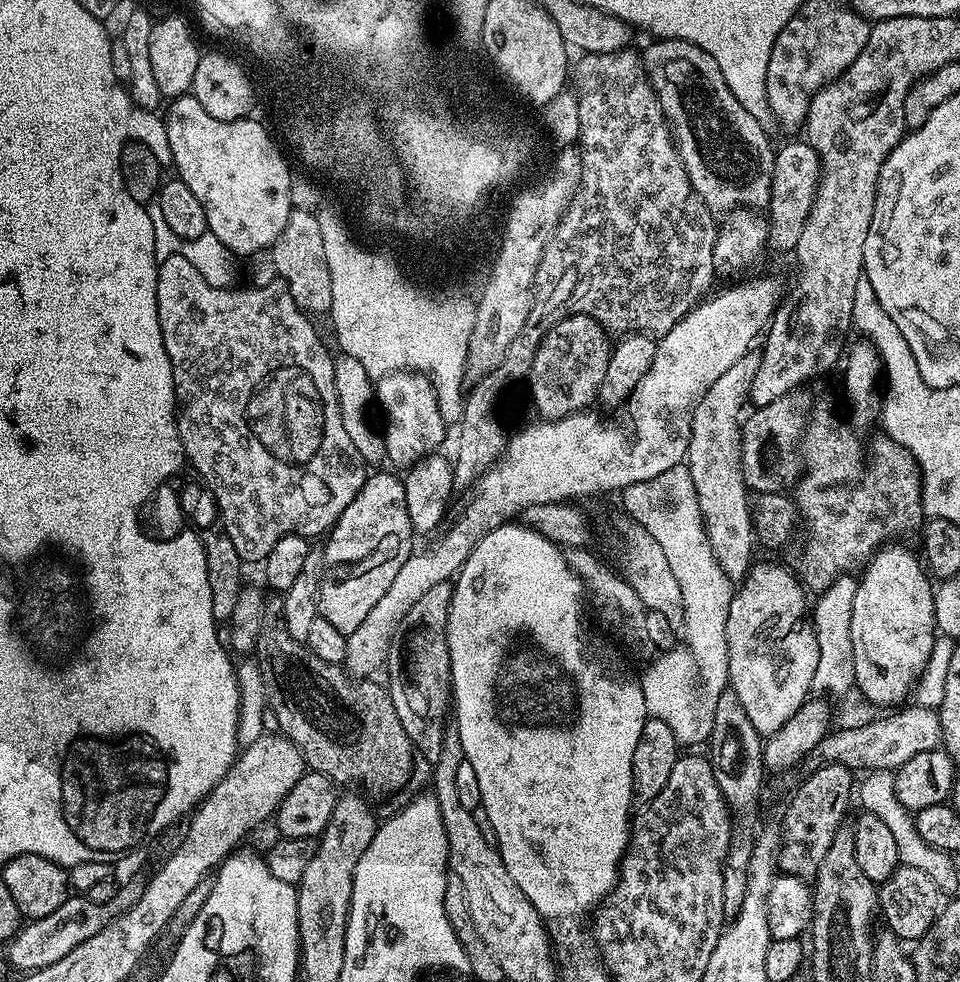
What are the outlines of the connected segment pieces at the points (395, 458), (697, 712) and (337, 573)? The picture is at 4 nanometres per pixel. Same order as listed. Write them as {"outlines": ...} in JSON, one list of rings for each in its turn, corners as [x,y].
{"outlines":[[[[392,372],[388,376],[379,377],[378,383],[375,385],[375,395],[378,397],[379,403],[384,403],[384,412],[388,415],[388,432],[386,430],[386,441],[387,441],[387,459],[392,459],[391,467],[393,469],[401,468],[401,470],[407,470],[415,466],[416,460],[420,460],[428,453],[435,453],[440,448],[439,444],[444,440],[444,412],[440,409],[441,397],[438,395],[435,386],[432,385],[431,379],[423,372]]],[[[675,645],[670,651],[657,655],[647,666],[646,672],[640,676],[640,685],[649,717],[666,722],[681,747],[709,741],[720,694],[716,692],[716,684],[712,684],[712,688],[700,686],[697,675],[690,671],[687,645]]],[[[376,472],[373,476],[371,473],[365,479],[354,502],[346,506],[344,513],[337,518],[336,525],[331,528],[332,541],[322,548],[324,567],[320,574],[320,615],[346,634],[358,630],[358,625],[366,618],[366,614],[370,614],[370,610],[378,606],[382,594],[390,590],[390,582],[394,582],[404,563],[414,555],[414,531],[410,514],[407,513],[404,481],[399,475],[388,472]]]]}

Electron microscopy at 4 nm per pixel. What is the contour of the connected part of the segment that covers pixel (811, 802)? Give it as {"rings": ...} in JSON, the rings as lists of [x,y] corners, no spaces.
{"rings":[[[841,764],[819,765],[817,772],[812,772],[800,784],[800,789],[792,796],[782,823],[782,843],[780,845],[780,868],[789,876],[798,876],[811,881],[830,850],[830,842],[840,832],[845,823],[844,815],[848,812],[848,803],[854,800],[853,769]]]}

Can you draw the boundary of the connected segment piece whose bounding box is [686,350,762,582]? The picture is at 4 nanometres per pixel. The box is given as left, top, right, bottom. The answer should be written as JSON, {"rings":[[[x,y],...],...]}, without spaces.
{"rings":[[[749,350],[706,390],[694,410],[690,426],[690,446],[686,463],[688,473],[694,482],[700,512],[704,516],[704,529],[718,558],[718,566],[734,582],[744,580],[754,564],[752,542],[754,544],[754,525],[750,507],[750,489],[744,482],[742,469],[742,415],[744,403],[749,403],[752,394],[754,374],[762,366],[760,352]]]}

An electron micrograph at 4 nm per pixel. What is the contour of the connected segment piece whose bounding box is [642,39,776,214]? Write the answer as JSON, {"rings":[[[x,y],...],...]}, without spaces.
{"rings":[[[657,39],[652,43],[656,44],[642,52],[648,81],[660,99],[664,117],[668,119],[668,127],[672,130],[672,139],[676,141],[676,149],[686,166],[686,174],[702,202],[713,214],[727,214],[738,208],[767,209],[772,197],[776,157],[774,144],[768,141],[769,133],[757,122],[754,114],[750,114],[750,110],[746,110],[746,106],[734,98],[730,86],[726,86],[726,78],[718,62],[714,62],[706,50],[685,40]]]}

